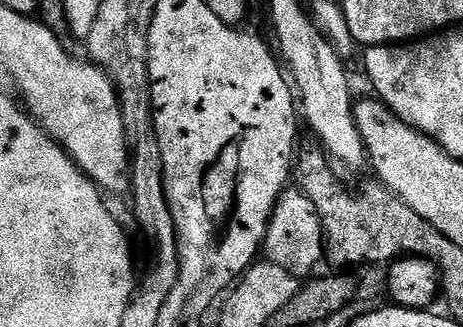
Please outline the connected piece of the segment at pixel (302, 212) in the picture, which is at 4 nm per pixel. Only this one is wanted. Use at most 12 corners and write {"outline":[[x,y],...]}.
{"outline":[[298,189],[275,203],[262,250],[296,277],[325,259],[323,222]]}

